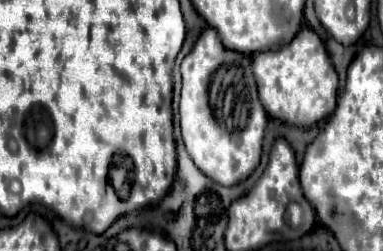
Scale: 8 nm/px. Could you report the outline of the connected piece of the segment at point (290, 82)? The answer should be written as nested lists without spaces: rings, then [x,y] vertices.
[[[303,25],[289,45],[269,49],[269,53],[253,53],[251,59],[261,103],[271,117],[289,125],[309,127],[333,113],[337,101],[337,71],[323,41],[311,27]]]

